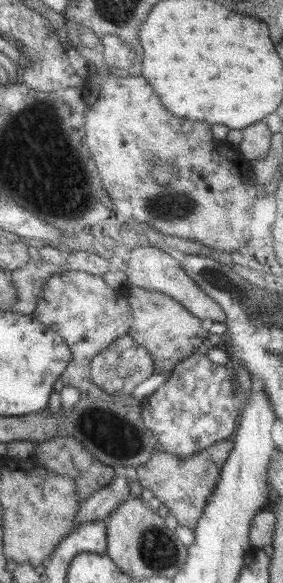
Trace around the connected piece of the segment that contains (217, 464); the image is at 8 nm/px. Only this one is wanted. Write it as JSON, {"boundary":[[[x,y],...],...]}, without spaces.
{"boundary":[[[230,436],[230,440],[219,440],[186,459],[156,451],[144,465],[135,468],[135,480],[141,488],[149,490],[162,506],[166,506],[170,514],[177,520],[178,525],[193,531],[196,528],[198,517],[202,514],[207,496],[215,487],[219,471],[228,459],[232,441],[232,436]]]}

